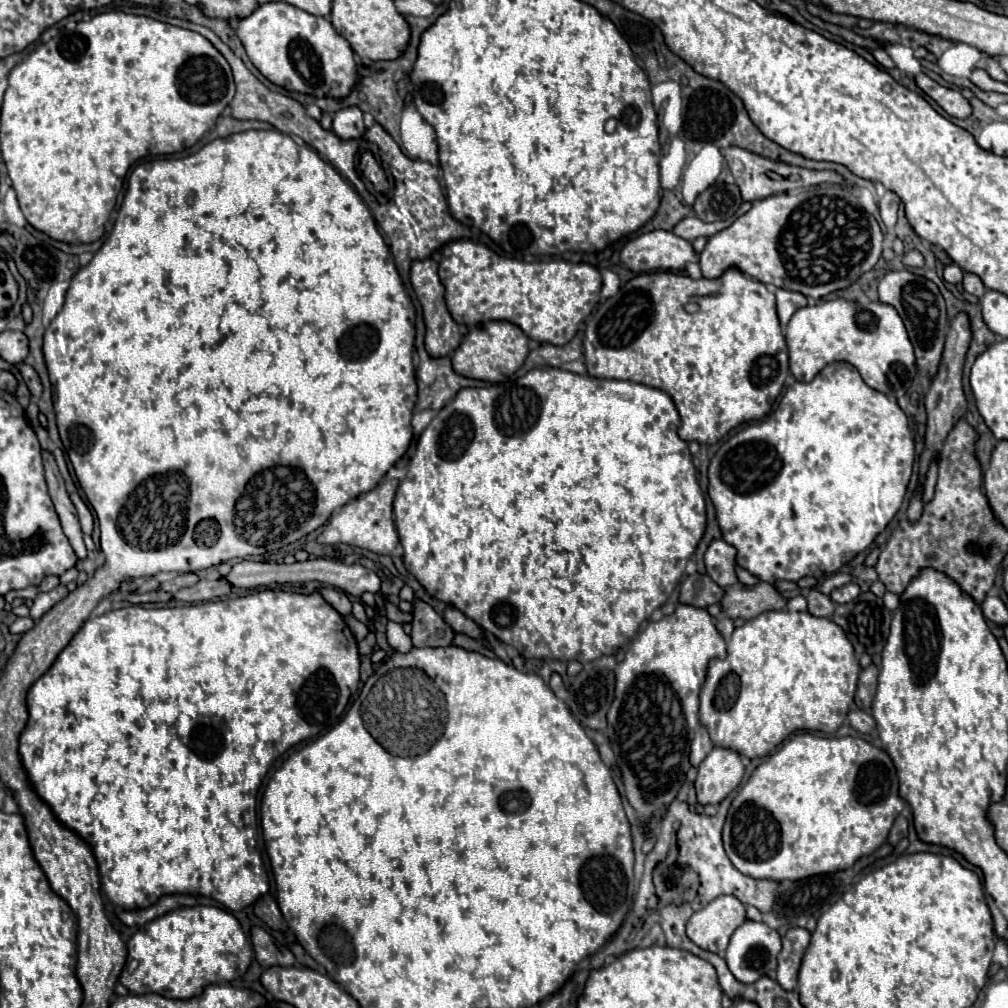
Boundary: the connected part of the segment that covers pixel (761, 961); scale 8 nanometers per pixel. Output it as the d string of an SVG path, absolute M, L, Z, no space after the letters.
M746 920L730 938L726 964L738 982L752 984L776 970L780 948L782 944L776 930L768 928L764 922Z

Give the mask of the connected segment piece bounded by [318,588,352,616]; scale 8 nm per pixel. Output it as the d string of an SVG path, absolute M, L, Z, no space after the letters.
M320 588L318 590L330 604L334 610L338 610L342 616L350 614L352 612L352 600L348 598L348 594L344 594L342 590L336 590L336 588Z

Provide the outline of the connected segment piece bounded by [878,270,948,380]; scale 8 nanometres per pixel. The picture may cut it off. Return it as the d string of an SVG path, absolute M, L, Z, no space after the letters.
M902 270L902 272L888 272L878 284L878 294L880 294L880 302L894 306L896 312L900 314L900 318L904 320L910 342L914 346L916 368L918 368L918 372L926 374L928 380L932 380L934 374L938 372L938 364L942 360L942 348L944 348L944 340L946 340L946 332L948 332L946 306L944 306L944 298L942 298L938 286L922 276Z

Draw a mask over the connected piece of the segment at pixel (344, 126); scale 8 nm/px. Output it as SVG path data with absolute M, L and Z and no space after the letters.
M346 108L346 110L336 112L332 132L340 140L362 138L366 134L366 126L364 126L364 120L362 120L362 110L360 108Z

